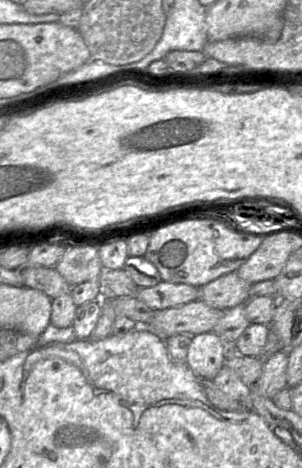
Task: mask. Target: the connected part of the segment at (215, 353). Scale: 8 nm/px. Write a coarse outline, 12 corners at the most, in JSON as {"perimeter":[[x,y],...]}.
{"perimeter":[[214,332],[191,337],[187,366],[213,380],[226,365]]}

